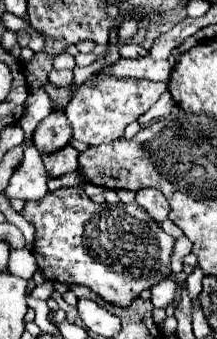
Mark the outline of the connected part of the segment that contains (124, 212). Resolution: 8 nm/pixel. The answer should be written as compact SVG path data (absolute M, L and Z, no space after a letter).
M81 187L49 191L39 201L27 201L23 217L37 229L33 255L49 281L85 285L103 301L127 307L141 291L155 287L171 275L171 253L175 239L169 237L137 203L103 205L93 203Z

